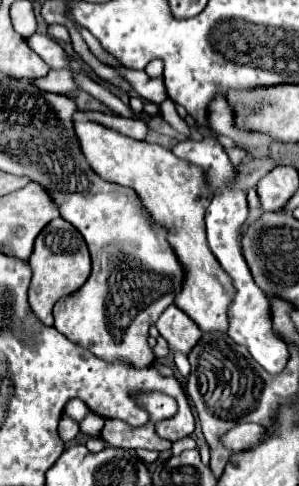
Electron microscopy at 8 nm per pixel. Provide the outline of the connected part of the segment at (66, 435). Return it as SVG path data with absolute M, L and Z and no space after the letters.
M63 415L63 419L59 421L59 437L63 443L73 441L80 431L79 424L69 419L67 415Z

